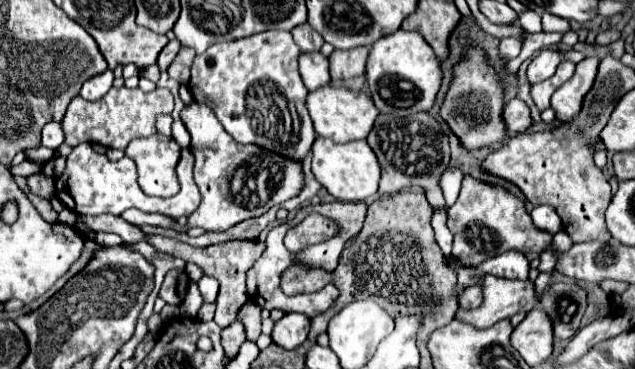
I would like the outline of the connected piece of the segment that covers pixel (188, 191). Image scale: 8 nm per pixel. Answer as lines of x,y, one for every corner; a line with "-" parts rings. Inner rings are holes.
81,143
73,147
71,155
67,157
63,173
55,177
55,195
65,207
75,211
77,215
101,215
101,213
121,215
125,209
135,207
145,213
163,213
173,219
179,219
183,215
191,215
201,201
199,189
193,178
193,166
194,156
190,148
181,149
180,160
176,167
181,191
169,199
147,197
137,185
135,163
129,157
123,157
119,161
109,161
105,155
97,155
89,143

